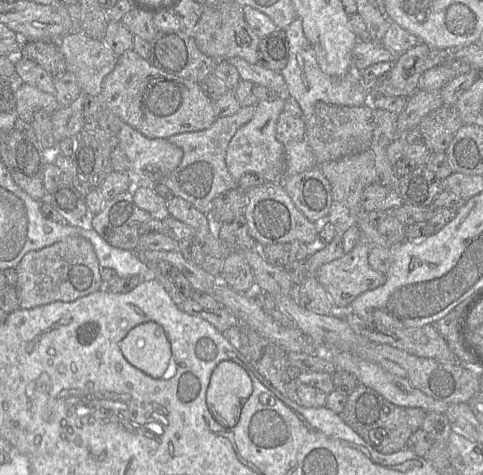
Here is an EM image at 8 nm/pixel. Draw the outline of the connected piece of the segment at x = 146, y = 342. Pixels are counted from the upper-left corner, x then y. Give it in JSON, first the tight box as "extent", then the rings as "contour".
{"extent":[120,322,175,379],"contour":[[[145,322],[131,329],[120,348],[132,366],[152,378],[170,379],[175,374],[170,342],[156,322]]]}

